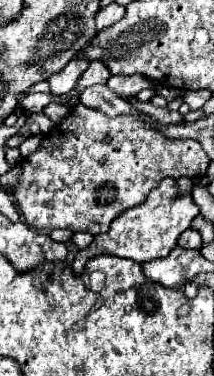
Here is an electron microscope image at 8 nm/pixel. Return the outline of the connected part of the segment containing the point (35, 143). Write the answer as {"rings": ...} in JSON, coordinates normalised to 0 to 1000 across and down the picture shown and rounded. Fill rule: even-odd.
{"rings":[[[182,354],[182,359],[145,359],[145,364],[126,364],[98,386],[89,386],[89,402],[98,402],[98,418],[107,423],[126,423],[182,386],[192,386],[192,375],[201,375],[201,359]]]}

